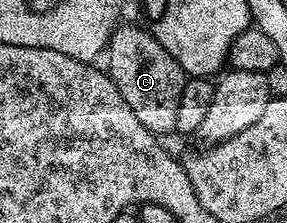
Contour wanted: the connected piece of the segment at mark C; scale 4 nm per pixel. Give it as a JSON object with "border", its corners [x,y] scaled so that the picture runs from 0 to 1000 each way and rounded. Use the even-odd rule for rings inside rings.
{"border":[[[443,99],[422,103],[376,179],[369,220],[369,318],[390,345],[411,422],[439,439],[439,475],[467,493],[481,547],[509,565],[547,619],[571,619],[582,592],[613,592],[620,547],[620,439],[634,439],[634,386],[648,327],[620,278],[551,193],[512,121],[470,126]]]}

